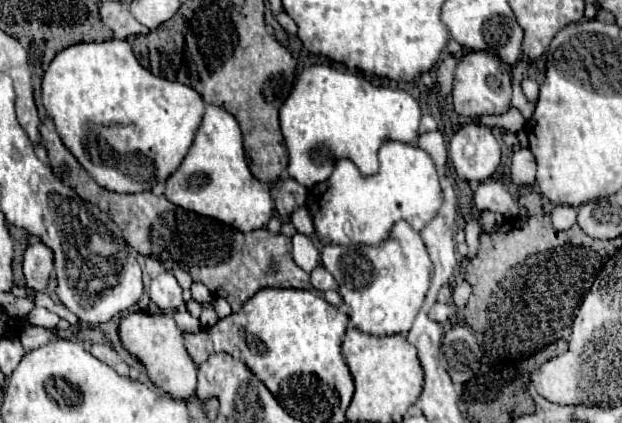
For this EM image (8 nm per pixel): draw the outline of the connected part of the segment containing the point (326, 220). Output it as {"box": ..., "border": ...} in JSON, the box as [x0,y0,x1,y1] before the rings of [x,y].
{"box":[306,141,440,245],"border":[[[386,141],[380,147],[380,171],[376,175],[362,177],[356,167],[348,167],[348,159],[342,159],[326,183],[310,189],[306,207],[312,213],[316,235],[322,243],[378,245],[388,237],[390,227],[398,219],[408,221],[412,229],[420,231],[438,213],[440,205],[440,183],[430,155],[412,143]]]}

